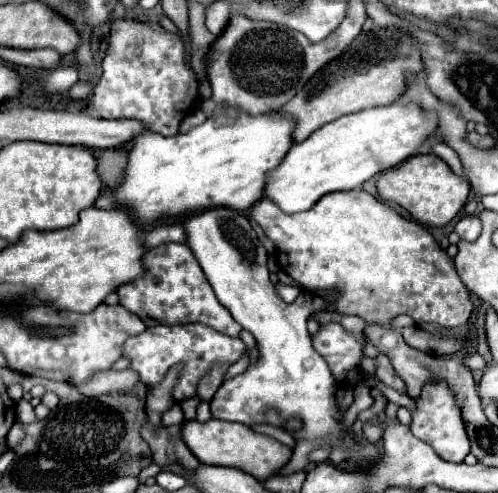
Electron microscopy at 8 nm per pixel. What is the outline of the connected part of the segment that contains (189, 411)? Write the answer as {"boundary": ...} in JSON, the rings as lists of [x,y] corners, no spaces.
{"boundary":[[[190,397],[190,399],[184,399],[180,401],[180,407],[184,411],[184,419],[194,419],[196,417],[196,405],[200,403],[198,397]]]}

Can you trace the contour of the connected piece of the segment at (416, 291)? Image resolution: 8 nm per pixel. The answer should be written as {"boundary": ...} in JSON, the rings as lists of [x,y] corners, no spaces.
{"boundary":[[[358,189],[358,193],[354,191],[328,193],[312,209],[292,215],[282,213],[268,199],[260,199],[250,209],[252,217],[254,209],[256,223],[278,247],[280,267],[308,291],[314,293],[336,291],[338,293],[336,299],[326,299],[326,303],[334,305],[336,313],[356,315],[364,319],[368,325],[380,327],[392,327],[392,321],[398,315],[412,317],[416,325],[434,323],[448,329],[468,323],[474,303],[470,299],[470,291],[458,277],[454,263],[446,255],[446,251],[436,243],[436,239],[430,235],[426,227],[422,227],[418,221],[402,217],[396,209],[374,199],[370,193],[364,193],[362,189]]]}

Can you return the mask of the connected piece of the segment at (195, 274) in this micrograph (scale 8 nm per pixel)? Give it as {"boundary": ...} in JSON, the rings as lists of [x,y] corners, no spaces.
{"boundary":[[[162,243],[142,257],[144,273],[116,289],[120,305],[136,313],[146,325],[186,325],[202,323],[214,331],[240,337],[240,323],[234,321],[230,311],[222,307],[212,291],[194,253],[184,243]]]}

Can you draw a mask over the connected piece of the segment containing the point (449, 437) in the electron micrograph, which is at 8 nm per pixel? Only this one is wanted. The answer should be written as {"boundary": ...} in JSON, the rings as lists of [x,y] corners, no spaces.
{"boundary":[[[428,381],[422,387],[422,393],[414,399],[414,409],[410,411],[410,415],[410,431],[418,439],[428,443],[436,451],[436,455],[440,455],[440,459],[462,463],[464,457],[470,453],[470,439],[466,435],[462,411],[458,407],[456,395],[452,393],[452,387],[446,381]]]}

